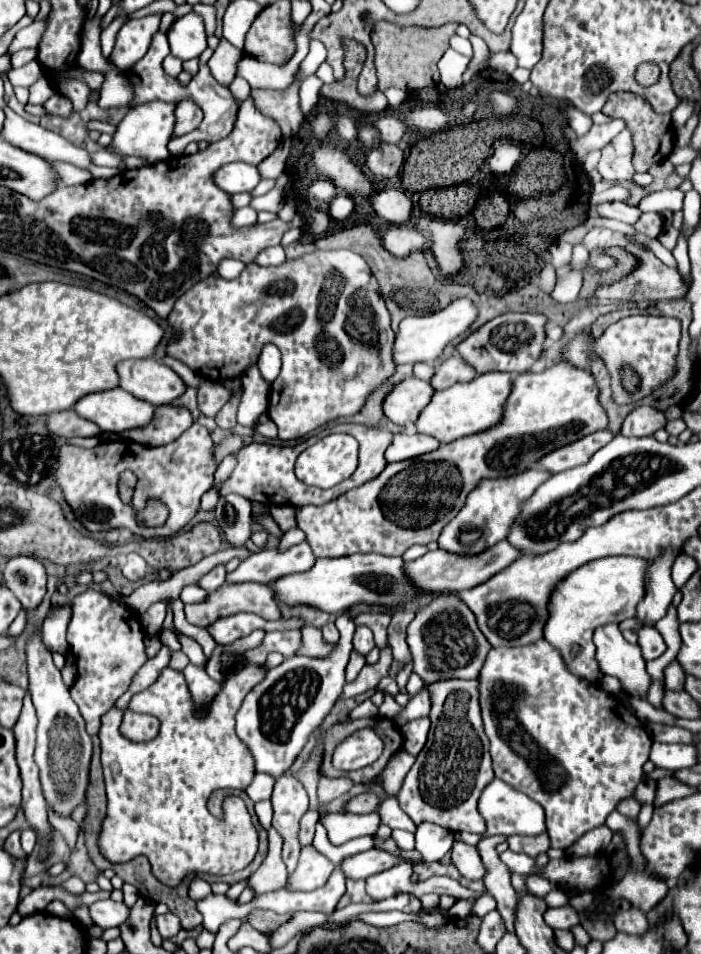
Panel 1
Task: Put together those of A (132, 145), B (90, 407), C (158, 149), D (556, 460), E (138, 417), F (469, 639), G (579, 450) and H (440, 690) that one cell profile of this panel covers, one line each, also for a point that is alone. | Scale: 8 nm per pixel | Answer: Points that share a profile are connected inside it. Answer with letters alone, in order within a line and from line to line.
A C
B E
D G
F
H

